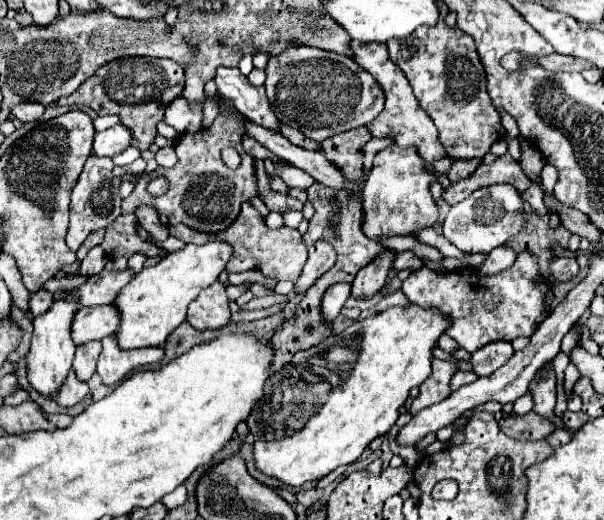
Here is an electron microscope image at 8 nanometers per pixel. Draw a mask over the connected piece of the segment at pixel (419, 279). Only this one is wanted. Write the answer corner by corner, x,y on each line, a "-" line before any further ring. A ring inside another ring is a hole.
519,253
511,269
505,269
493,277
481,277
475,273
475,269
451,271
449,275
439,277
435,271
423,267
413,271
403,281
403,293
411,303
437,307
439,311
447,313
453,321
447,335
469,353
497,339
513,341
515,337
529,337
533,335
535,325
547,317
543,307
547,287
541,285
537,259
529,253

